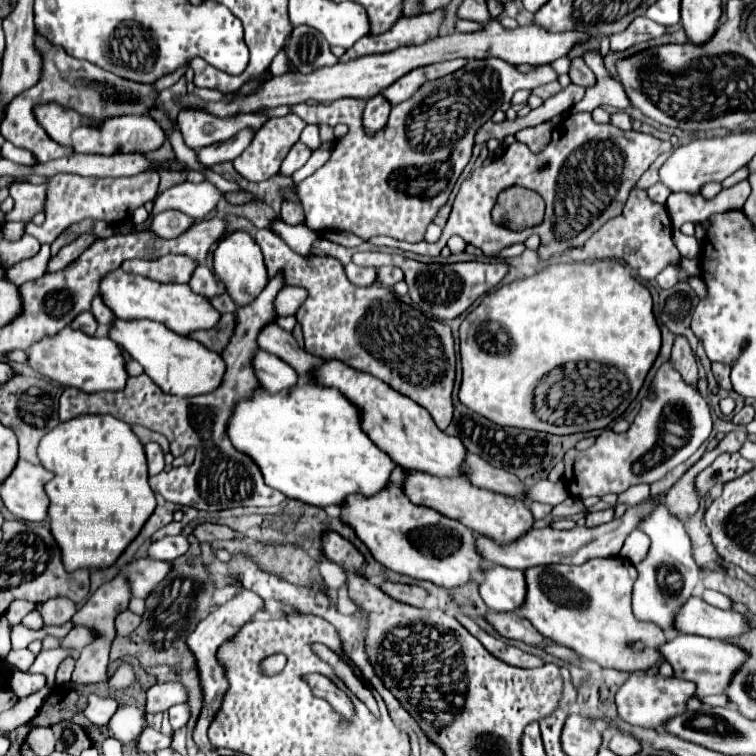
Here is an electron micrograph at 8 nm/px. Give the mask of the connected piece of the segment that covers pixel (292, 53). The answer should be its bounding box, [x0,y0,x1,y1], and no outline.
[286,25,338,73]

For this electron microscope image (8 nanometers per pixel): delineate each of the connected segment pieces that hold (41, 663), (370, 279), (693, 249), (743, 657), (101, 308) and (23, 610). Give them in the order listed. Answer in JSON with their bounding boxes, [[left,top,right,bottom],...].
[[28,647,78,687],[346,263,376,285],[674,229,700,257],[660,635,748,699],[92,295,116,335],[6,601,36,619]]

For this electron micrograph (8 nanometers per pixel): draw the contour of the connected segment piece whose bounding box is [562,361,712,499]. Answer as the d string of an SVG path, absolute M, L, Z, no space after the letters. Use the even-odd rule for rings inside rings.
M666 361L654 375L650 383L650 393L642 399L642 407L632 421L630 429L624 433L614 433L612 429L604 429L598 437L596 443L590 449L578 451L576 447L568 449L564 455L564 477L562 483L568 489L570 497L576 499L586 499L592 495L608 495L608 493L622 493L630 485L636 483L652 483L662 479L670 469L686 461L710 435L712 431L712 417L710 417L710 407L708 401L702 397L698 387L688 387L684 379L680 379L680 373L676 371L672 361Z

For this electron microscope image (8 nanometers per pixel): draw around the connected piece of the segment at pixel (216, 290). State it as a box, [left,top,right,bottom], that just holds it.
[188,265,222,299]

